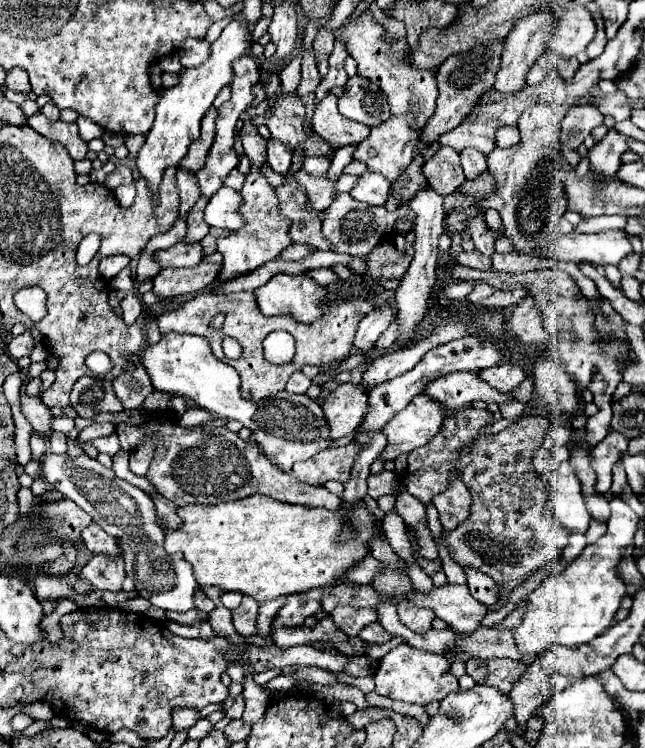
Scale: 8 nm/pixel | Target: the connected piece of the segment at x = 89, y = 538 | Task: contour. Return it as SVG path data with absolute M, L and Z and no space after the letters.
M92 522L90 526L86 526L82 530L82 542L84 546L94 552L94 554L108 554L108 556L118 556L120 548L116 546L116 538L106 534L96 522Z

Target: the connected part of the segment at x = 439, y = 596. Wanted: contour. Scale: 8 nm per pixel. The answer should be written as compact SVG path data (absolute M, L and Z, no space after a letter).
M446 584L442 588L434 588L430 594L412 590L404 598L418 606L432 608L434 614L450 628L456 628L456 632L474 632L480 626L480 620L490 612L488 606L472 598L468 586Z

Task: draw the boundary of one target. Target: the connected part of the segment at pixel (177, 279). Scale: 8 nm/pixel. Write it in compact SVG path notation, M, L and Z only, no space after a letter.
M164 268L154 278L152 292L158 298L174 298L180 294L194 294L208 288L216 280L216 270L188 270L188 268Z

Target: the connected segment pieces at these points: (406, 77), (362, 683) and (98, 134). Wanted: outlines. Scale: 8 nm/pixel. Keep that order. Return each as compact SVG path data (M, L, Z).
M370 12L358 14L352 20L346 20L336 30L336 36L340 36L346 42L350 56L358 62L358 74L374 80L384 90L384 94L388 96L388 104L390 104L392 114L402 114L408 110L416 112L418 114L416 124L414 124L416 128L424 126L428 122L428 118L436 110L436 98L438 98L436 76L434 76L434 72L420 70L410 62L410 58L408 58L410 46L406 44L406 40L384 44L382 42L382 28L380 28L380 24L376 24L372 20Z
M340 672L338 676L340 676L344 682L354 684L356 688L360 688L364 694L370 692L370 690L374 690L374 678L372 678L372 676L370 676L370 678L368 678L368 676L366 676L366 678L350 678L350 676L346 676L344 672Z
M80 114L76 123L78 124L78 131L81 138L86 142L96 138L102 138L104 134L103 128L100 128L100 126L98 126L94 120L90 120L88 116L82 116L82 114Z

